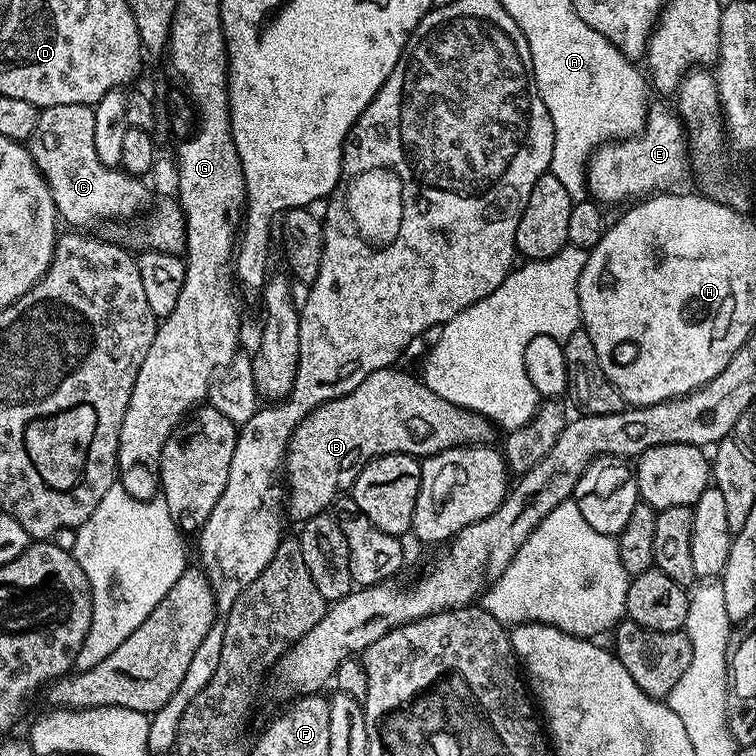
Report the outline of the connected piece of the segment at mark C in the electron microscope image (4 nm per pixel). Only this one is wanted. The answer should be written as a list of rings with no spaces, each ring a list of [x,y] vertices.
[[[67,104],[43,109],[34,126],[30,151],[32,161],[44,175],[44,181],[48,183],[48,189],[52,192],[57,217],[63,223],[65,220],[66,223],[72,224],[68,226],[88,224],[91,220],[112,220],[115,216],[135,217],[141,211],[139,208],[143,206],[144,199],[148,196],[143,179],[129,176],[123,170],[108,168],[98,158],[98,150],[94,150],[94,111],[87,104]]]

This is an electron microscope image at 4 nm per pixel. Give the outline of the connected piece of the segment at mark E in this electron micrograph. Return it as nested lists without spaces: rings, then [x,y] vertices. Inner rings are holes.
[[[652,106],[648,109],[648,120],[644,123],[643,132],[619,142],[603,144],[592,154],[586,169],[586,188],[591,199],[604,206],[628,200],[631,196],[644,198],[671,189],[668,187],[683,174],[684,164],[686,168],[686,133],[679,115],[673,109],[671,112],[668,108]]]

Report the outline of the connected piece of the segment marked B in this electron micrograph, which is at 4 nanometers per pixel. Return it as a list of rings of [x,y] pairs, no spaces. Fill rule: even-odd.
[[[399,367],[383,368],[370,374],[350,394],[342,398],[328,400],[318,406],[292,431],[286,457],[286,476],[288,472],[288,512],[297,522],[303,522],[327,513],[335,505],[341,494],[347,493],[352,484],[362,474],[362,470],[372,460],[401,452],[403,456],[427,458],[444,452],[448,448],[480,446],[494,433],[492,421],[465,408],[454,406],[434,394],[424,382],[408,372],[399,372]]]

